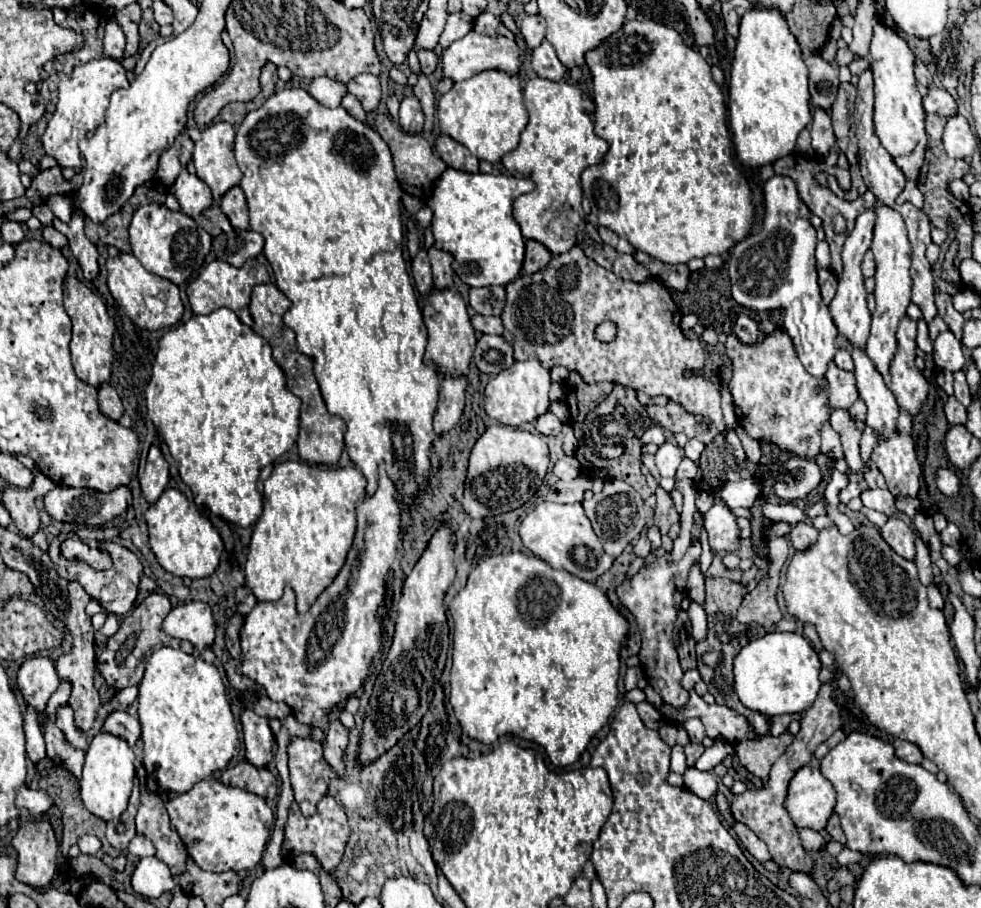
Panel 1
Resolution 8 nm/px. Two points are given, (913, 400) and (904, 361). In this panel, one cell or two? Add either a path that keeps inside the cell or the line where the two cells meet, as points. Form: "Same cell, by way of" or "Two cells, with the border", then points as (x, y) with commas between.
Same cell, by way of (908, 400), (897, 380)

